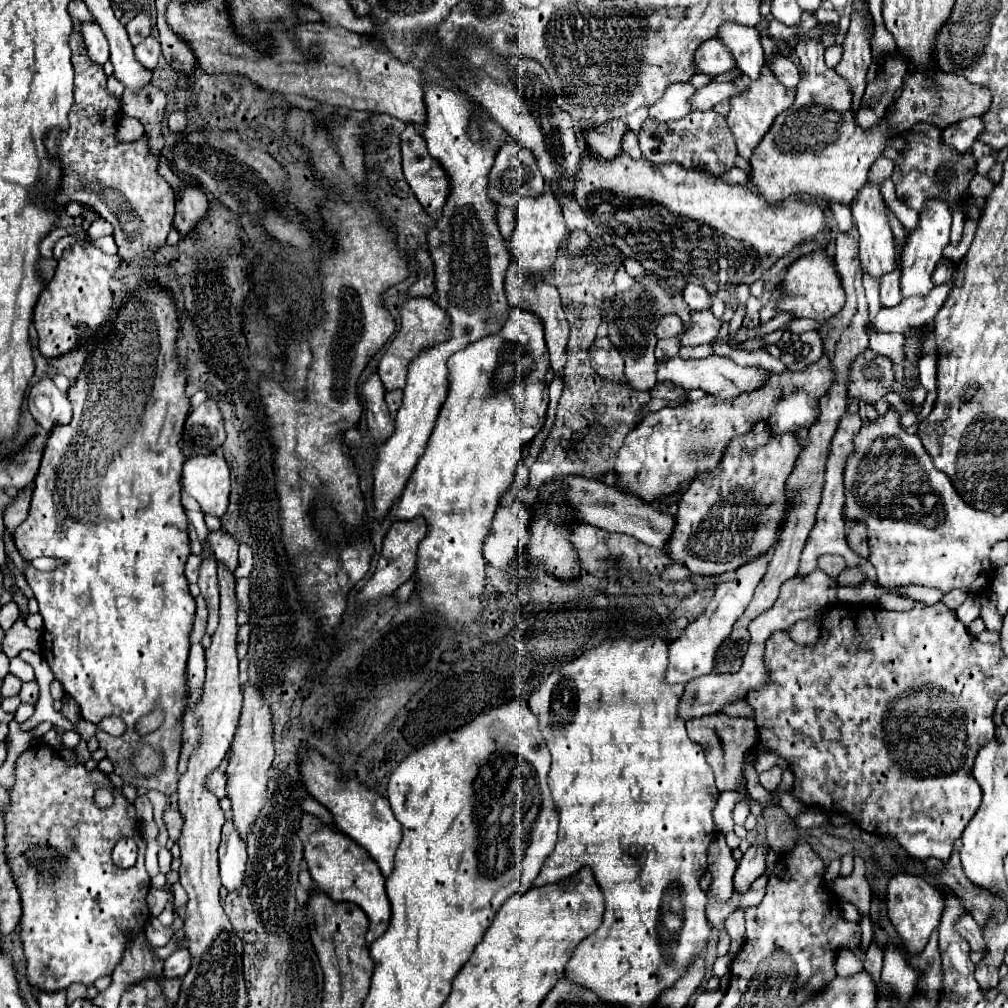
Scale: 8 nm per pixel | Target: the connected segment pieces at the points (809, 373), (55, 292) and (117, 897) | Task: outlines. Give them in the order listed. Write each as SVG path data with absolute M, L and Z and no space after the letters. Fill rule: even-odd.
M824 353L818 363L808 365L804 371L772 373L768 385L756 393L744 393L732 401L716 401L716 397L704 395L700 401L686 401L686 405L664 407L648 413L646 419L642 419L626 437L624 447L618 453L618 489L636 493L646 501L654 501L660 495L672 495L680 489L680 483L690 483L700 473L716 467L724 453L724 445L728 445L732 437L746 435L758 421L768 421L774 435L810 427L812 421L816 421L818 399L832 385L834 371Z
M92 243L72 245L64 249L62 259L58 261L52 281L40 293L40 299L34 307L34 327L38 331L38 349L44 357L60 357L68 349L76 349L80 341L90 341L96 337L96 331L108 319L112 311L112 291L108 281L114 277L114 271L120 265L118 255L106 255L96 249Z
M38 745L38 747L30 747L26 749L16 763L16 783L10 789L10 805L6 809L6 853L8 853L8 863L12 869L12 875L16 879L16 887L20 891L20 899L22 899L22 919L20 919L20 937L22 937L22 945L24 945L24 955L28 959L28 981L30 985L42 989L42 991L60 991L66 989L72 983L84 983L84 985L92 985L98 977L102 975L110 975L112 969L120 963L120 957L128 945L128 937L124 935L124 931L144 931L146 921L148 921L148 907L146 907L146 895L150 889L150 877L146 873L144 867L144 855L146 855L146 841L138 829L138 819L136 819L136 811L134 805L126 801L126 797L114 789L116 801L110 809L100 809L94 805L94 791L98 787L110 787L110 779L106 773L102 771L86 771L84 765L80 763L68 763L56 749L52 749L50 745ZM122 837L132 837L138 843L138 861L132 869L120 869L112 863L112 849L116 845L118 839Z

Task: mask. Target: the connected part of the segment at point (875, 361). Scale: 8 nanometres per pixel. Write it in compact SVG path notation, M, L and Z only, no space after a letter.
M866 349L852 361L848 369L846 395L854 401L874 405L886 399L894 383L894 363L888 357L878 355L872 349Z

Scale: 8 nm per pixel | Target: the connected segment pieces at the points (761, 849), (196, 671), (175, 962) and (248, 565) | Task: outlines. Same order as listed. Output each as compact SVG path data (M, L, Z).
M764 839L754 841L748 851L744 853L742 861L738 863L736 875L734 875L734 891L744 893L752 881L756 881L766 871L766 857L768 857L768 843Z
M192 645L188 653L188 663L186 663L186 679L188 679L188 695L190 695L186 709L192 707L202 697L204 669L206 669L206 663L202 661L202 647Z
M178 949L164 961L164 977L168 977L168 979L184 977L190 969L190 963L192 963L192 957L190 957L188 949Z
M240 543L240 563L238 569L234 571L236 579L240 577L248 577L252 573L252 549L246 543Z

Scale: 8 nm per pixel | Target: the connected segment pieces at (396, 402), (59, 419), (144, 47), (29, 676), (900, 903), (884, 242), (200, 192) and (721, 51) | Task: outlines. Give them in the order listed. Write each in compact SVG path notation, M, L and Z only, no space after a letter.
M388 391L386 393L386 403L388 403L388 409L390 409L390 415L394 417L402 405L402 391Z
M42 379L30 389L28 409L32 417L50 431L58 423L66 423L72 419L72 405L62 391L56 389L52 379Z
M146 37L138 47L134 47L136 59L146 67L146 69L154 69L158 63L158 57L162 55L160 43L156 37Z
M14 657L10 661L10 673L16 675L16 677L20 677L22 681L34 681L34 669L32 669L32 665L28 665L26 661L22 661L20 657Z
M898 873L890 879L888 889L886 889L886 907L888 907L888 919L894 925L896 933L904 939L908 953L920 953L924 945L928 943L928 937L934 927L938 927L942 909L944 909L944 899L942 893L924 881L922 877L916 877L908 873Z
M866 183L858 195L852 201L852 221L856 225L856 231L860 235L860 261L862 269L868 275L882 277L884 273L890 273L896 269L896 247L894 247L894 235L886 219L886 203L880 195L878 185Z
M192 185L192 187L176 191L174 225L182 235L192 231L192 227L200 219L204 219L206 213L208 213L208 197L206 197L204 189L200 189L198 185Z
M708 39L700 49L696 51L696 65L706 75L720 75L736 67L734 55L726 49L726 45L720 39Z

